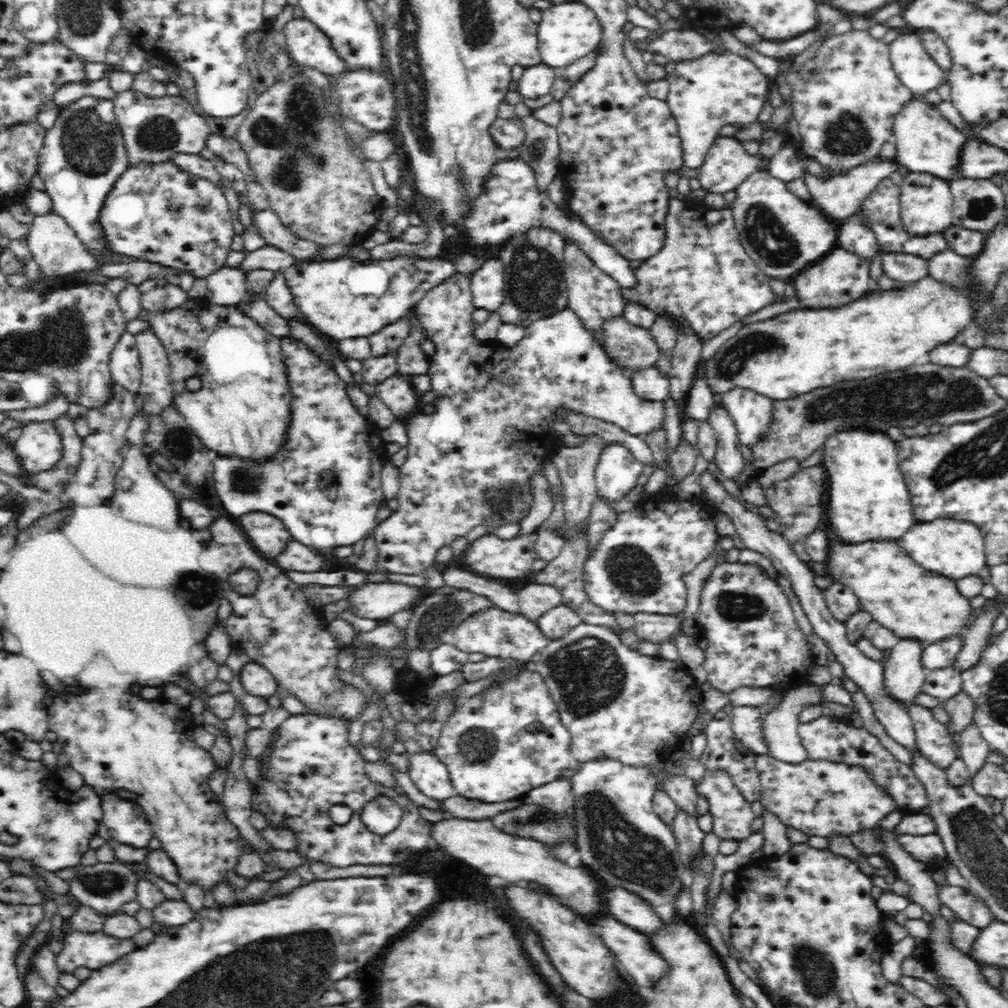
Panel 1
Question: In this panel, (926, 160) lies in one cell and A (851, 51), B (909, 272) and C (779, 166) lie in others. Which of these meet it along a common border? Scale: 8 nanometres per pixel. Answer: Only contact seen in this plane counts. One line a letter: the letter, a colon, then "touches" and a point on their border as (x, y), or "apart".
A: touches (900, 112)
B: apart
C: apart

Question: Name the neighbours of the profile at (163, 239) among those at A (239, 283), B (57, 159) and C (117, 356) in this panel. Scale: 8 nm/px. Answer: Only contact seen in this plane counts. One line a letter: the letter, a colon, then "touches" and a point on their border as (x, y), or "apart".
A: touches (216, 269)
B: touches (99, 209)
C: apart

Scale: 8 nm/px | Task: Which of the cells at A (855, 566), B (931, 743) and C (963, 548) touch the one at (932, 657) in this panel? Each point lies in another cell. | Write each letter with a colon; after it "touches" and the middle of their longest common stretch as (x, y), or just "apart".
A: touches (940, 639)
B: apart
C: apart

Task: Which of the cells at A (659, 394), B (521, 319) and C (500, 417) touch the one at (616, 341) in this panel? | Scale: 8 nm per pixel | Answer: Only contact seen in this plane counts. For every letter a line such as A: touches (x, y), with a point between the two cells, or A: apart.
A: touches (639, 370)
B: apart
C: touches (611, 361)

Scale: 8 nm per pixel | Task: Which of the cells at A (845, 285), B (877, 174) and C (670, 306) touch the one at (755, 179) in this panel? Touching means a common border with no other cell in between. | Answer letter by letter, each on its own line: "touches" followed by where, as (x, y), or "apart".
A: touches (814, 261)
B: touches (816, 207)
C: touches (744, 247)

